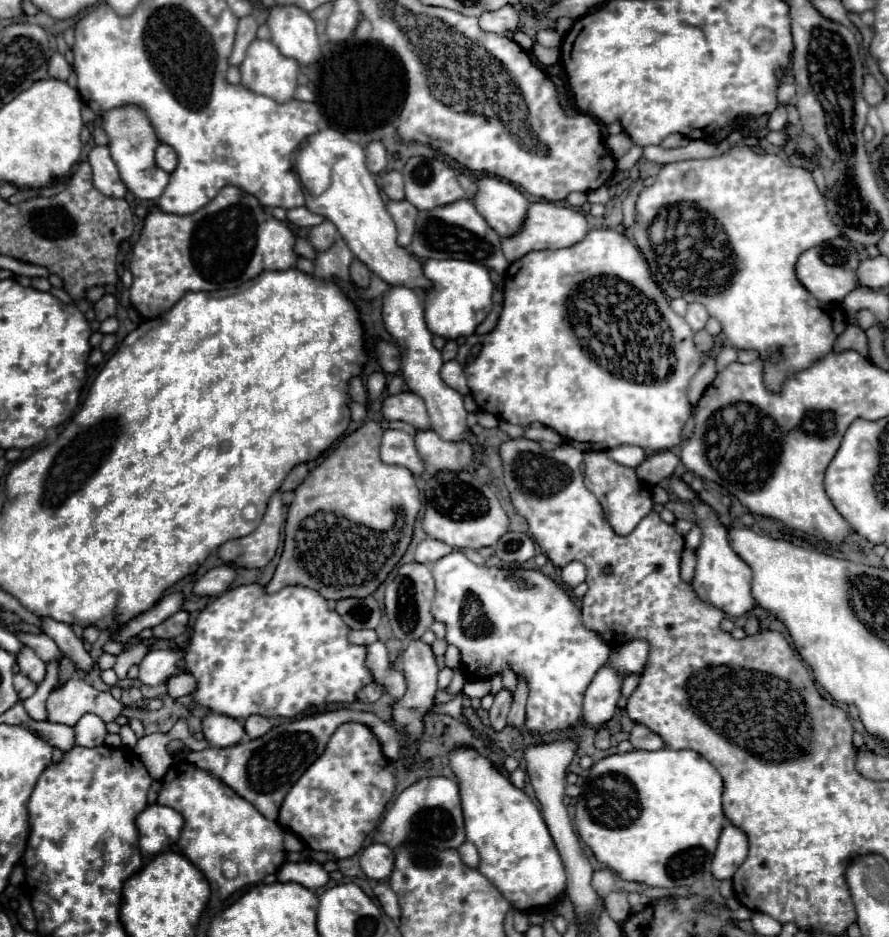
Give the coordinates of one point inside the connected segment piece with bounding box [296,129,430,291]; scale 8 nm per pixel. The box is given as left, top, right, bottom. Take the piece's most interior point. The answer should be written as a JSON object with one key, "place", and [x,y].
{"place":[333,170]}

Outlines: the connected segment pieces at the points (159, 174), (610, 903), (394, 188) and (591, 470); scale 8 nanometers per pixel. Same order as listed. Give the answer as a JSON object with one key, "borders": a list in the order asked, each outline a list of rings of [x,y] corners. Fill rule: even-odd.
{"borders":[[[[126,105],[126,107],[106,111],[98,119],[98,125],[110,137],[108,149],[110,149],[110,155],[112,155],[128,191],[134,193],[142,201],[156,201],[162,195],[162,191],[166,189],[170,175],[166,171],[162,171],[160,167],[156,167],[156,163],[154,163],[154,151],[158,147],[158,139],[156,139],[156,133],[154,133],[150,121],[146,119],[146,115],[136,105]]],[[[612,891],[610,895],[604,897],[606,909],[614,921],[622,921],[630,915],[630,905],[628,905],[628,893],[626,891]]],[[[388,171],[382,177],[382,191],[388,199],[404,199],[404,187],[402,187],[402,173],[400,171]]],[[[590,451],[584,455],[584,463],[586,463],[586,471],[584,471],[584,481],[586,487],[598,497],[604,515],[610,523],[610,527],[618,533],[618,535],[630,535],[634,531],[634,527],[652,511],[654,501],[650,491],[644,487],[644,483],[636,477],[634,469],[624,467],[614,463],[612,459],[608,459],[608,455],[604,451]]]]}

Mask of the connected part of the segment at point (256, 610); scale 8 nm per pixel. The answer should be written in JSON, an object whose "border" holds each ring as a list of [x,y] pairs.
{"border":[[[258,583],[230,589],[208,603],[194,623],[186,649],[186,669],[198,679],[194,701],[234,719],[250,715],[294,719],[310,705],[356,701],[358,689],[372,683],[372,675],[364,665],[366,647],[348,643],[348,633],[342,617],[330,611],[326,599],[308,587],[284,587],[272,595],[264,593]]]}

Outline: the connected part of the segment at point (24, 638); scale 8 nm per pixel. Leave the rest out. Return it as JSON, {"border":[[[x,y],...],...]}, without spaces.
{"border":[[[20,633],[16,635],[24,645],[32,647],[36,651],[36,655],[44,661],[44,663],[52,663],[58,661],[58,657],[62,657],[62,653],[58,651],[58,645],[44,633],[40,635],[30,635],[30,633]]]}

